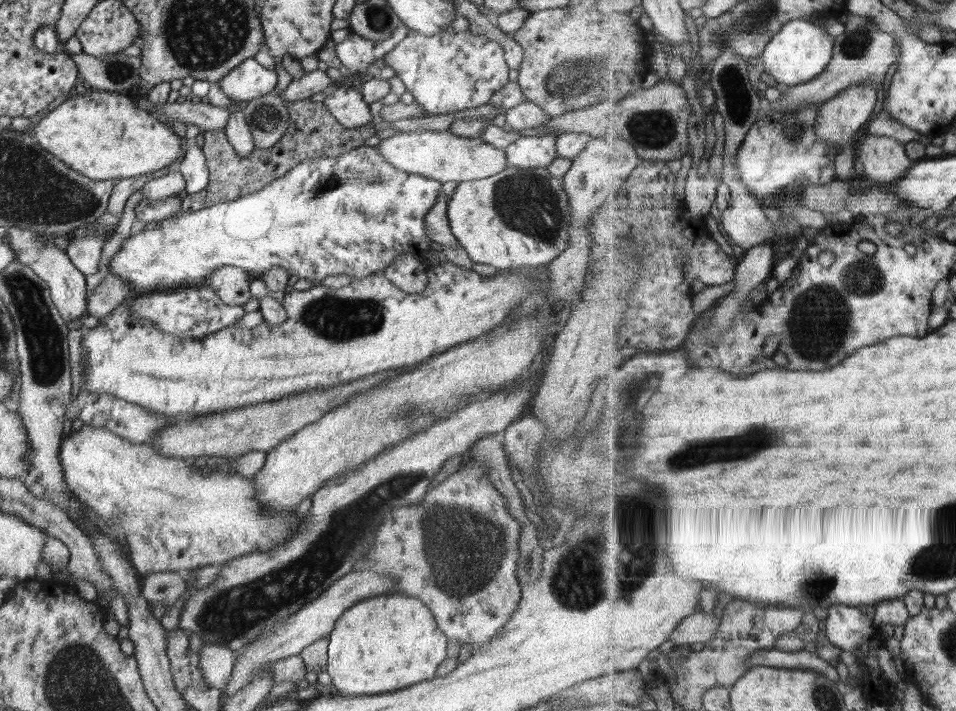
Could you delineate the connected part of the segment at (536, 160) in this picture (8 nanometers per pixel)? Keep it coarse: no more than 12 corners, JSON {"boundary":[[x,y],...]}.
{"boundary":[[520,137],[505,148],[509,165],[547,168],[556,138]]}

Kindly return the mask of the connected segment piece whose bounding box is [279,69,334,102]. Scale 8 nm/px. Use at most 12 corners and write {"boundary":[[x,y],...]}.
{"boundary":[[316,69],[294,78],[279,97],[284,102],[312,98],[333,81]]}

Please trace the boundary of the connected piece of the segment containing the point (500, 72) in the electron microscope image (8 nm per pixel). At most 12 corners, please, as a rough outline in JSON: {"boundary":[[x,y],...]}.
{"boundary":[[409,29],[383,56],[432,115],[508,83],[504,40]]}

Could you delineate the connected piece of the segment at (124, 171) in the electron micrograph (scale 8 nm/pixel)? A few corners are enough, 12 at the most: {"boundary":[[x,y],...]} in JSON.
{"boundary":[[73,94],[29,129],[95,181],[178,164],[181,139],[132,95]]}

